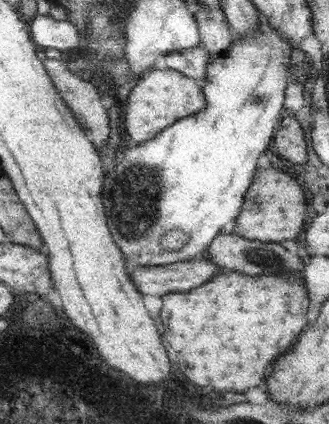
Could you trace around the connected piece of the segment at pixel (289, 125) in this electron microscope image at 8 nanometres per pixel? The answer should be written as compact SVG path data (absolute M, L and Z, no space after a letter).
M295 117L282 118L274 135L275 152L287 164L307 165L309 163L309 143L307 133Z

